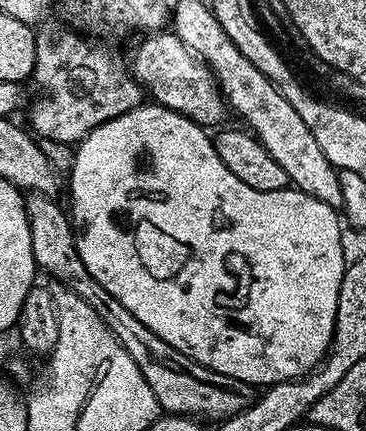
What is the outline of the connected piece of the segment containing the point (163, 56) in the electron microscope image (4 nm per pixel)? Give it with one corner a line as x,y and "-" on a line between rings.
158,30
152,34
146,35
145,40
137,48
137,53
133,56
133,64
131,63
131,75
146,93
149,92
154,101
163,105
165,108
175,110
179,114
183,114
187,118
191,118
202,126
210,126
209,124
220,125
227,113
227,105
225,97
222,96
220,88
217,87
217,80
213,77
201,59
199,59
191,49
182,42
176,34
169,30

